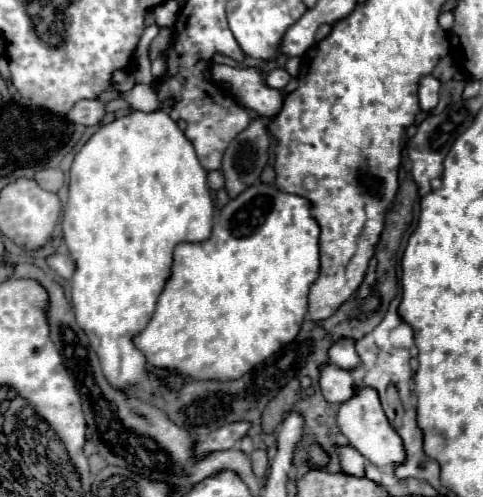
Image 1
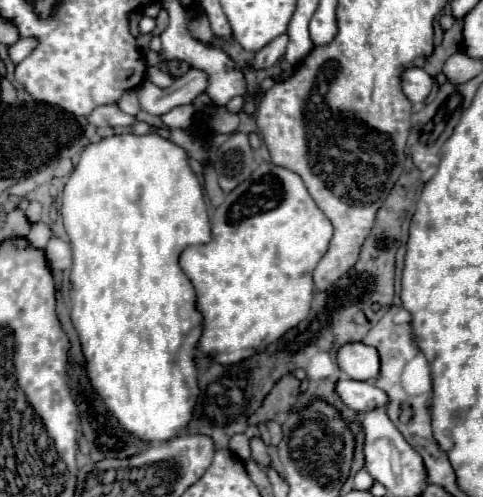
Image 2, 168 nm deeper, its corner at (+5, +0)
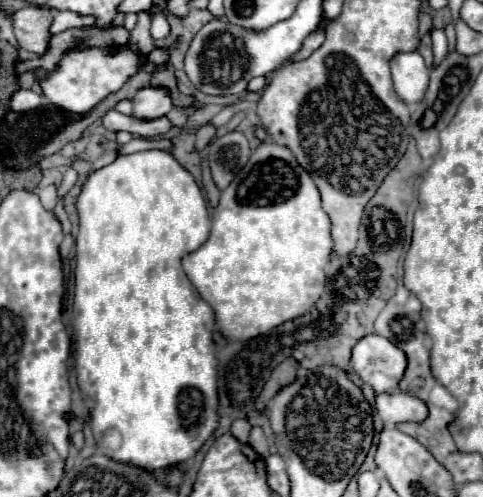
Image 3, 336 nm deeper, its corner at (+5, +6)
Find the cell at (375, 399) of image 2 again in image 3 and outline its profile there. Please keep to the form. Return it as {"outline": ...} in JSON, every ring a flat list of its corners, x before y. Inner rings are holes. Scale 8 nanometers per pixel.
{"outline":[[404,392,376,394,374,408,378,416,390,426,400,422,422,422,426,418,426,404]]}

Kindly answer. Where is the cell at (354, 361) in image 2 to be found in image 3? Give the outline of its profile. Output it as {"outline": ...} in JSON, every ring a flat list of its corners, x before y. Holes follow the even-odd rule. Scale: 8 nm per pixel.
{"outline":[[370,334,352,348,350,364,376,392,392,392,404,374,406,356,388,338]]}

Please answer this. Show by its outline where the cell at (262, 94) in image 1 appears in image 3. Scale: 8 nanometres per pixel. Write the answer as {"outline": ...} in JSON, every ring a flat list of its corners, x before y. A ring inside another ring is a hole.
{"outline":[[150,86,138,90,138,94,132,98,132,104,134,104,134,116,146,120,160,118,174,108,172,92,166,86]]}

